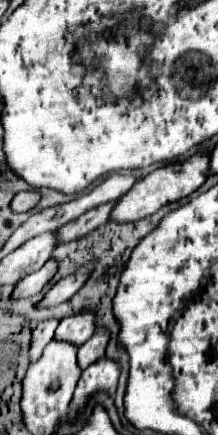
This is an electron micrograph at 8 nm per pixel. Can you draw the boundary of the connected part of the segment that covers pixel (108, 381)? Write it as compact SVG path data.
M101 358L97 362L93 362L81 374L81 380L75 388L75 396L71 402L71 410L85 406L87 398L99 390L113 394L117 380L119 380L119 374L121 374L121 366L119 366L119 362L115 362L111 358Z

